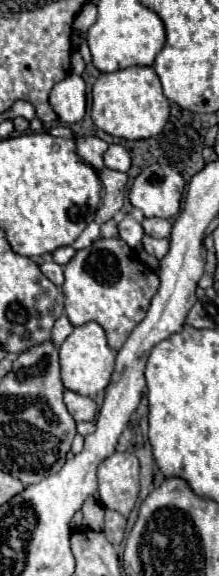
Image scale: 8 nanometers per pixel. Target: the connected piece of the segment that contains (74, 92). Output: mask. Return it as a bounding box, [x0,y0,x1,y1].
[49,75,85,123]

